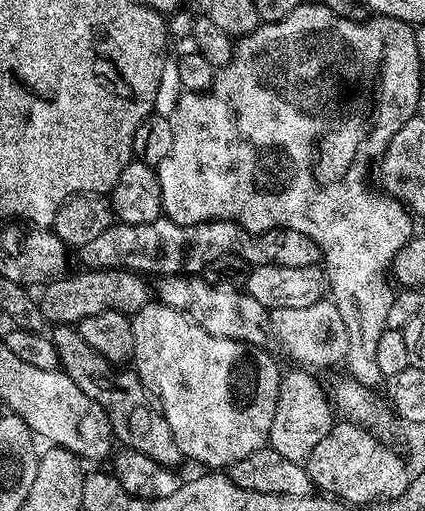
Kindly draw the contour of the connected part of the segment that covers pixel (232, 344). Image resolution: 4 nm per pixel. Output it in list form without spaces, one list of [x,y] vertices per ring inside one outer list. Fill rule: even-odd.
[[[161,303],[145,305],[139,313],[133,314],[132,339],[132,365],[135,365],[137,377],[151,394],[158,393],[157,404],[186,459],[218,471],[235,465],[269,442],[272,419],[276,415],[280,372],[265,348],[212,335],[179,309]]]

